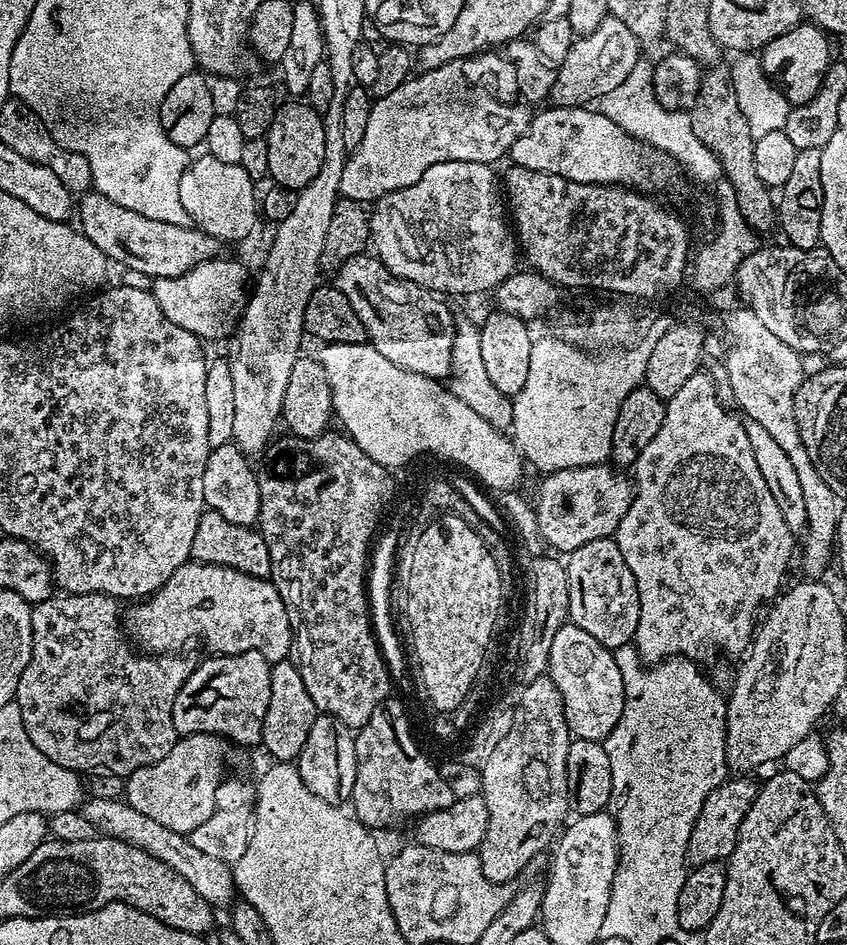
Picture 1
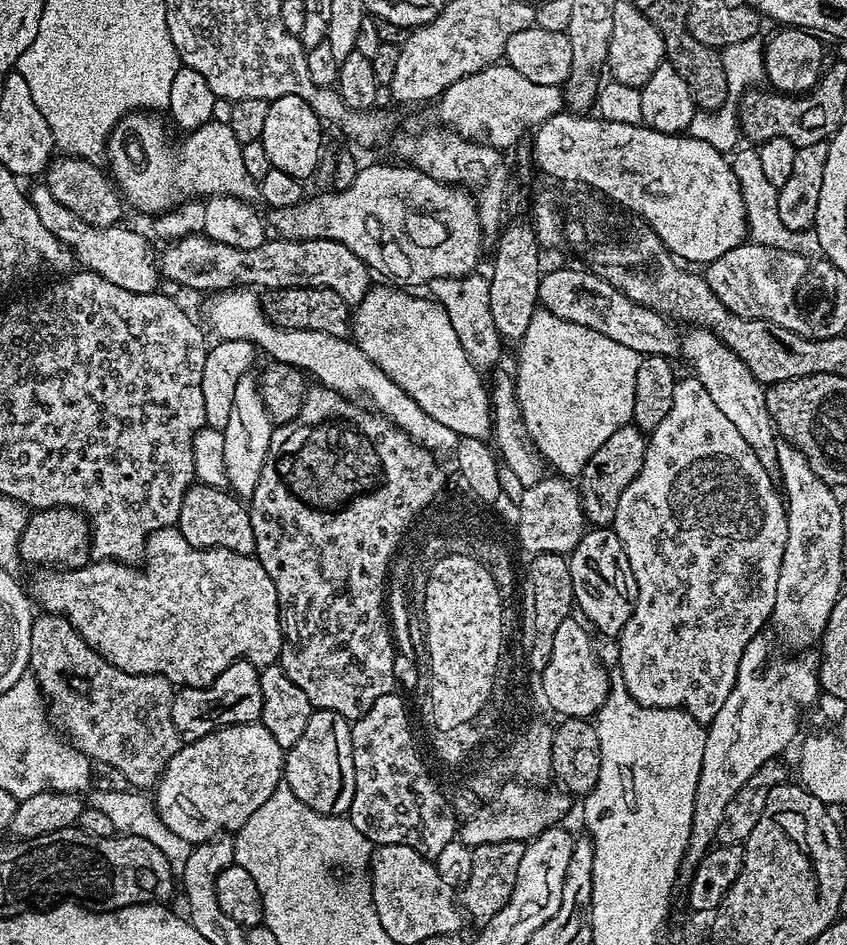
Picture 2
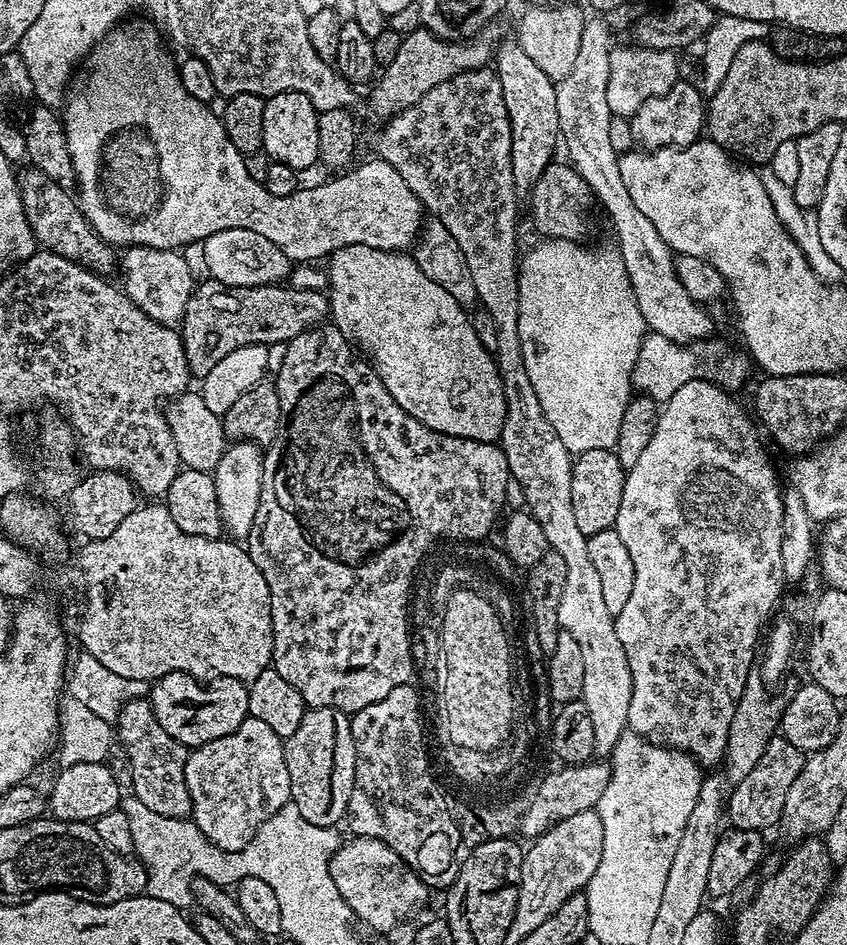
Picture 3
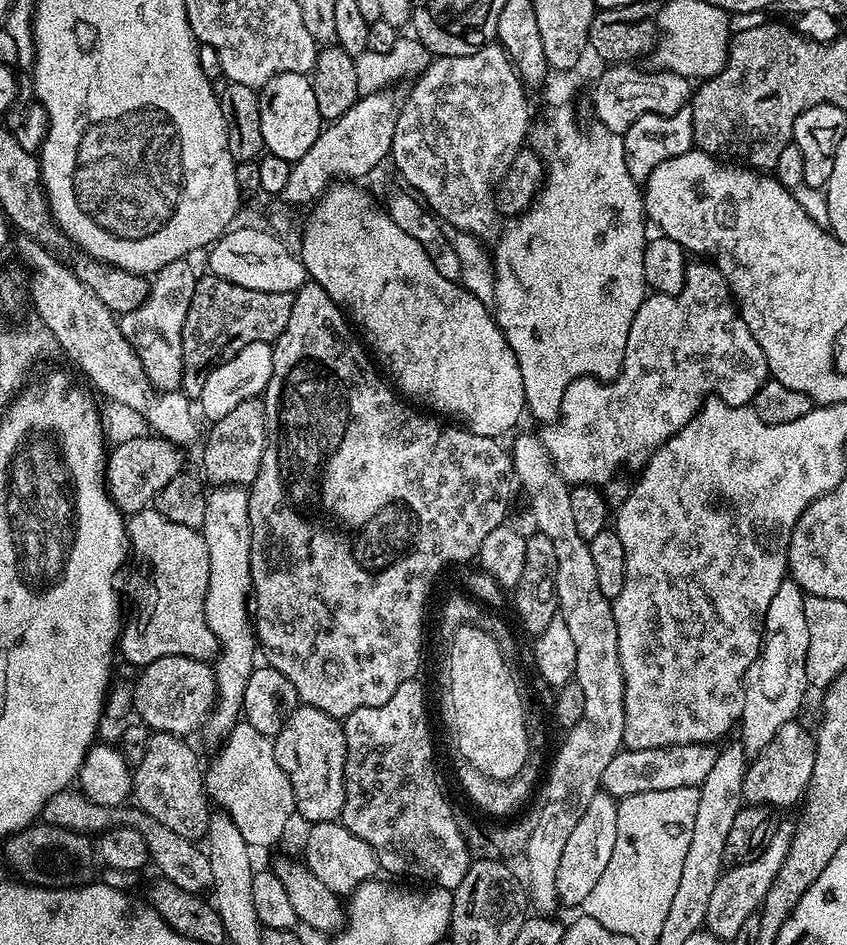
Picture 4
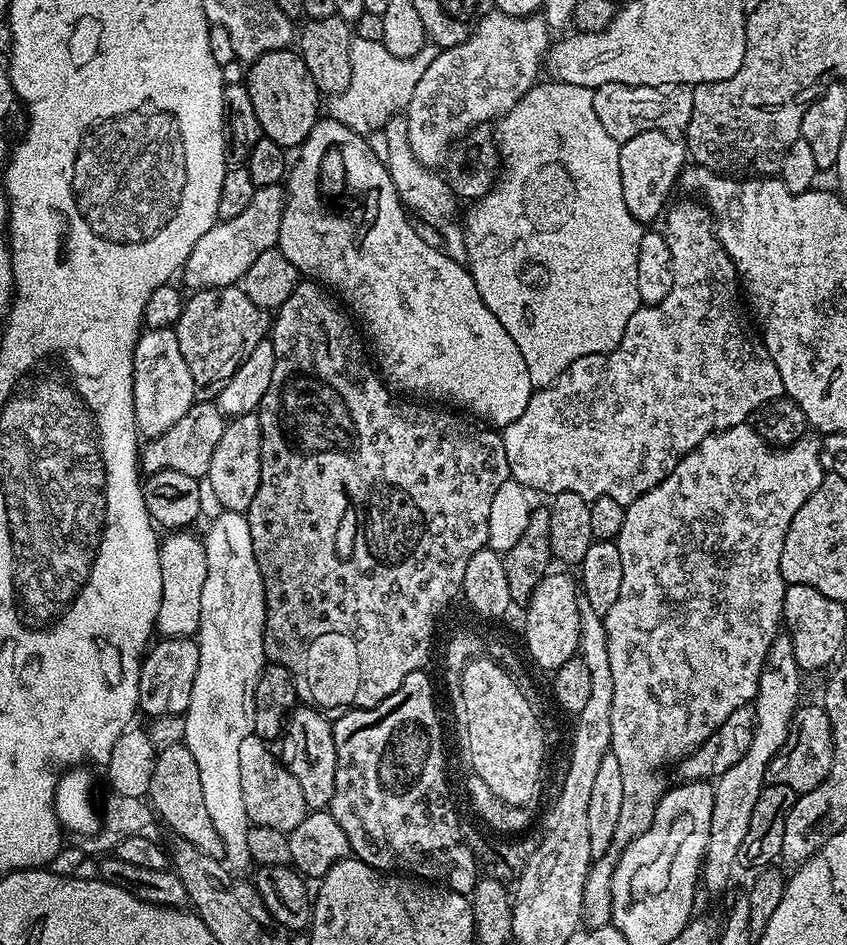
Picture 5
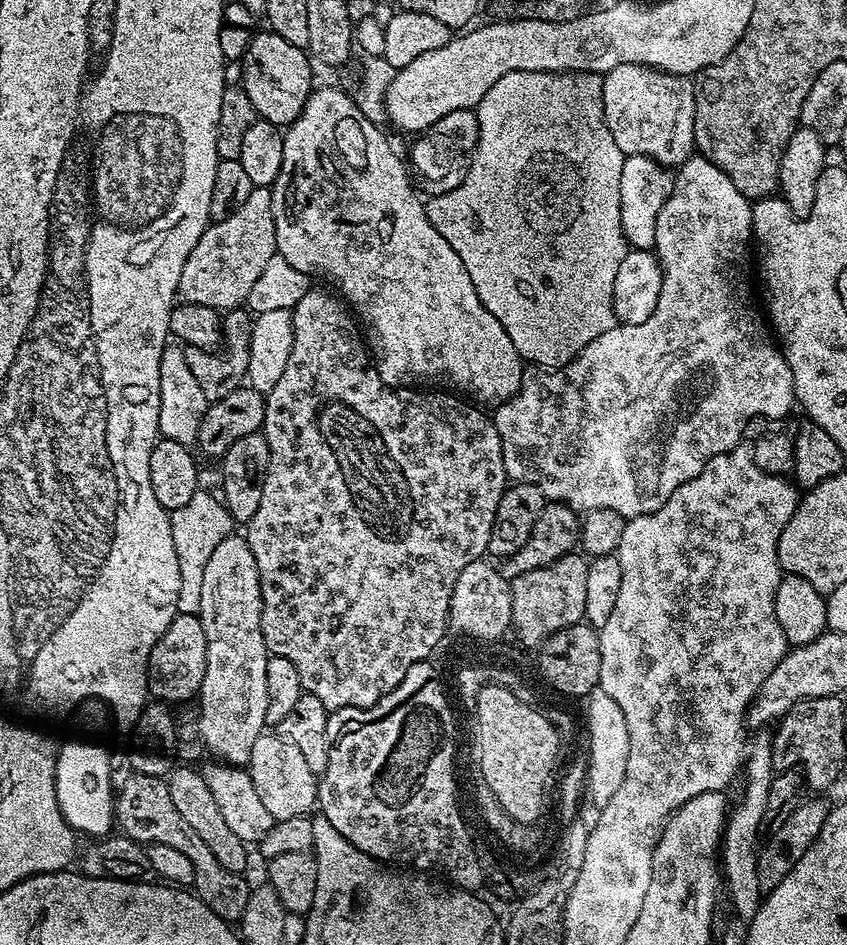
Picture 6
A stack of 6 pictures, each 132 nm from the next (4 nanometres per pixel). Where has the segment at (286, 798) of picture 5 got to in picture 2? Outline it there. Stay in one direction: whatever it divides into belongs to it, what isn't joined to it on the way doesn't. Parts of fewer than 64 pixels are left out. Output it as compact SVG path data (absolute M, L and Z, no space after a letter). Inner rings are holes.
M259 722L231 724L225 728L215 728L205 736L189 739L181 743L174 758L170 758L155 786L154 803L157 814L170 830L193 846L215 840L221 834L235 834L250 819L250 814L260 809L266 803L266 798L270 798L270 794L281 787L285 755L285 749L274 742L270 730L266 730L266 726Z

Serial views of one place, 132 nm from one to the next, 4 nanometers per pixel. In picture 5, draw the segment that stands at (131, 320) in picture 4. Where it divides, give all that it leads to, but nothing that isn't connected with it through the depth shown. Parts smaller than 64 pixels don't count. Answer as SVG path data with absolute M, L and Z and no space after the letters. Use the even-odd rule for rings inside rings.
M153 328L141 335L136 343L134 370L137 405L144 406L148 400L148 412L159 426L178 422L178 418L182 418L182 414L186 414L197 403L194 378L190 378L186 358L182 358L182 350L178 350L178 338L172 328Z

